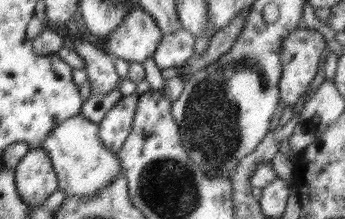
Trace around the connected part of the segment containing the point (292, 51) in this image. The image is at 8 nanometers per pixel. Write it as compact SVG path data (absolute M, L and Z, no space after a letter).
M298 28L296 30L293 31L293 33L289 36L285 38L285 41L282 43L282 46L280 46L280 63L282 63L282 76L280 76L280 82L278 84L278 104L279 102L282 102L284 104L284 109L282 111L282 113L285 111L285 109L290 108L290 107L295 107L296 103L299 100L299 97L301 95L303 95L303 93L306 93L306 91L308 90L308 88L310 87L310 83L312 83L312 81L314 80L314 78L316 77L317 73L318 73L318 69L320 69L320 63L323 63L322 60L322 53L324 53L324 49L326 49L327 43L325 42L325 39L323 37L323 35L321 35L319 33L319 31L317 30L312 30L312 29L308 29L308 28Z

